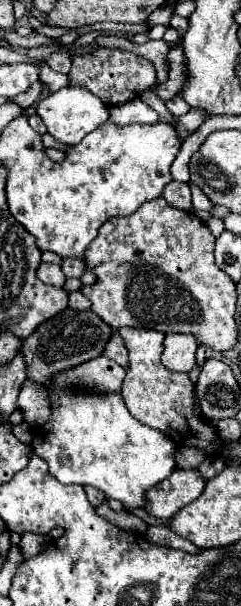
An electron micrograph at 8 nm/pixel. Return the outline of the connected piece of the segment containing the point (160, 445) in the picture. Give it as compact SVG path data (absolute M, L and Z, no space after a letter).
M72 391L64 393L60 405L52 409L50 421L38 429L34 429L32 441L34 453L44 459L50 467L50 473L60 483L80 483L102 489L108 499L118 499L126 509L144 509L146 507L146 491L162 481L162 475L172 473L176 469L174 453L176 443L162 435L162 431L152 429L130 415L120 395L94 395Z

